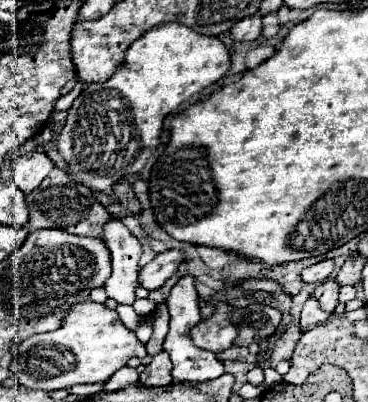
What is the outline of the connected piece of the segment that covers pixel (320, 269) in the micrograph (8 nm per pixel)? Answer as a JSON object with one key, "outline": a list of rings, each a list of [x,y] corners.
{"outline":[[[322,260],[322,262],[314,264],[314,266],[304,268],[304,270],[302,270],[302,280],[304,280],[304,282],[320,284],[320,282],[324,282],[324,280],[332,274],[332,270],[334,270],[334,262],[332,262],[332,260]]]}

